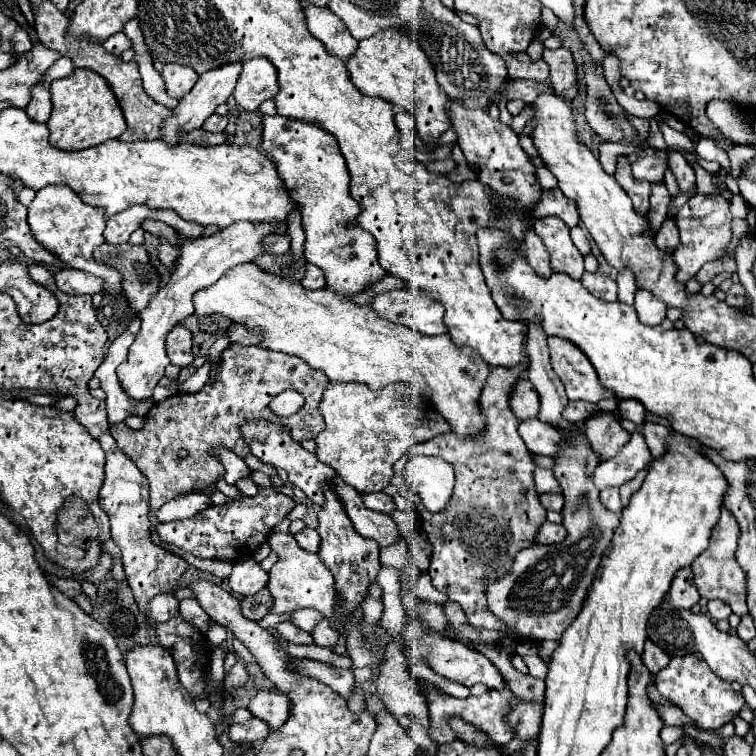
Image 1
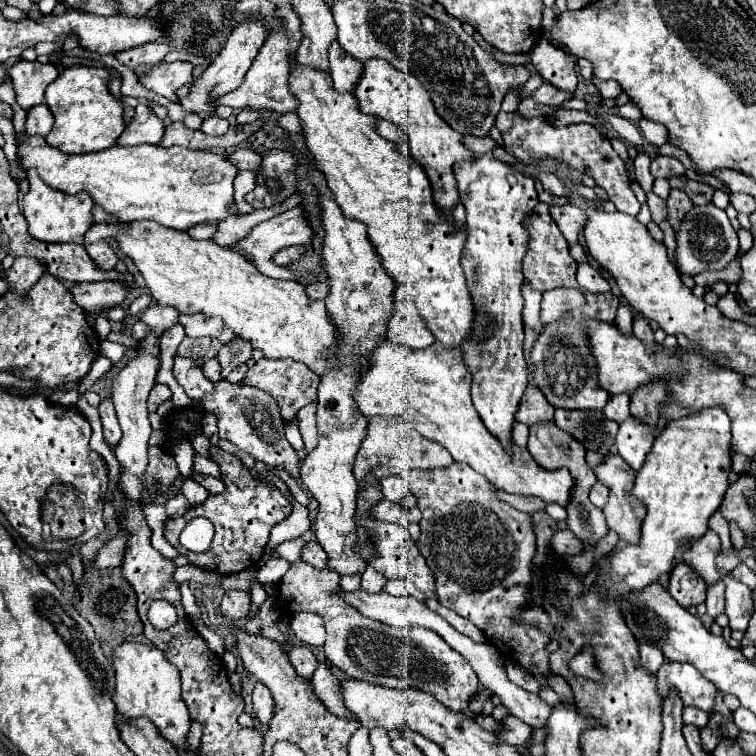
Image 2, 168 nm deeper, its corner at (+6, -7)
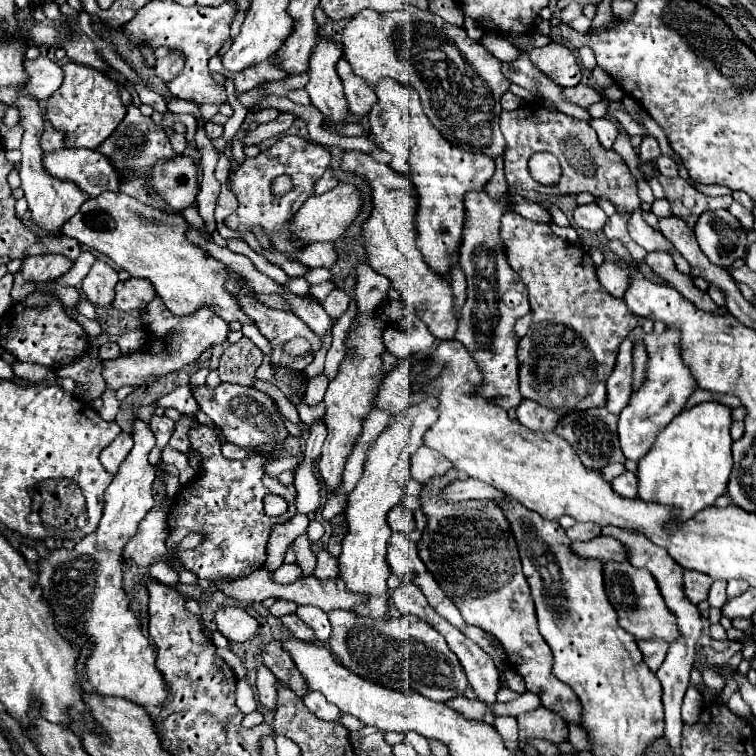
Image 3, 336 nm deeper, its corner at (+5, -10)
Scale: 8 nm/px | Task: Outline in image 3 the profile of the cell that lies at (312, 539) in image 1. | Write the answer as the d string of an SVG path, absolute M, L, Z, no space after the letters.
M328 550L318 552L316 558L318 558L316 572L314 572L316 578L322 580L322 578L334 578L334 576L338 576L338 562L336 562L336 558Z

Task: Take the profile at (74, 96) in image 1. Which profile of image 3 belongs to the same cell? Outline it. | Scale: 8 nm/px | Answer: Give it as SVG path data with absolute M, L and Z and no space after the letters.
M76 62L64 64L62 70L62 86L50 96L50 100L46 100L46 120L50 120L56 130L62 130L66 134L66 146L96 148L116 130L126 114L118 84L106 74Z

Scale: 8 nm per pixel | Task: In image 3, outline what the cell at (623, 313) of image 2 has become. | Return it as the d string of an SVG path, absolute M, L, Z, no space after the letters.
M628 338L620 344L616 366L606 382L606 388L608 388L606 408L612 414L620 414L632 394L632 342Z

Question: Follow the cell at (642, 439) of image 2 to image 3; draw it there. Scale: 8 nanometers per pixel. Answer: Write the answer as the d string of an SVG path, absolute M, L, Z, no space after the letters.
M666 328L662 334L644 334L644 346L648 352L646 362L646 382L632 392L628 406L620 412L618 422L618 436L622 452L628 460L638 462L654 444L658 432L678 414L684 410L686 400L696 390L696 380L690 368L682 360L680 350L680 332L676 328Z

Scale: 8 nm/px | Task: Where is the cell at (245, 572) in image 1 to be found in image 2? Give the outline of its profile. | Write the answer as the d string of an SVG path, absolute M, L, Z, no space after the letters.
M239 589L225 591L225 597L221 601L221 611L223 615L227 615L229 621L239 621L247 617L251 611L251 593Z

